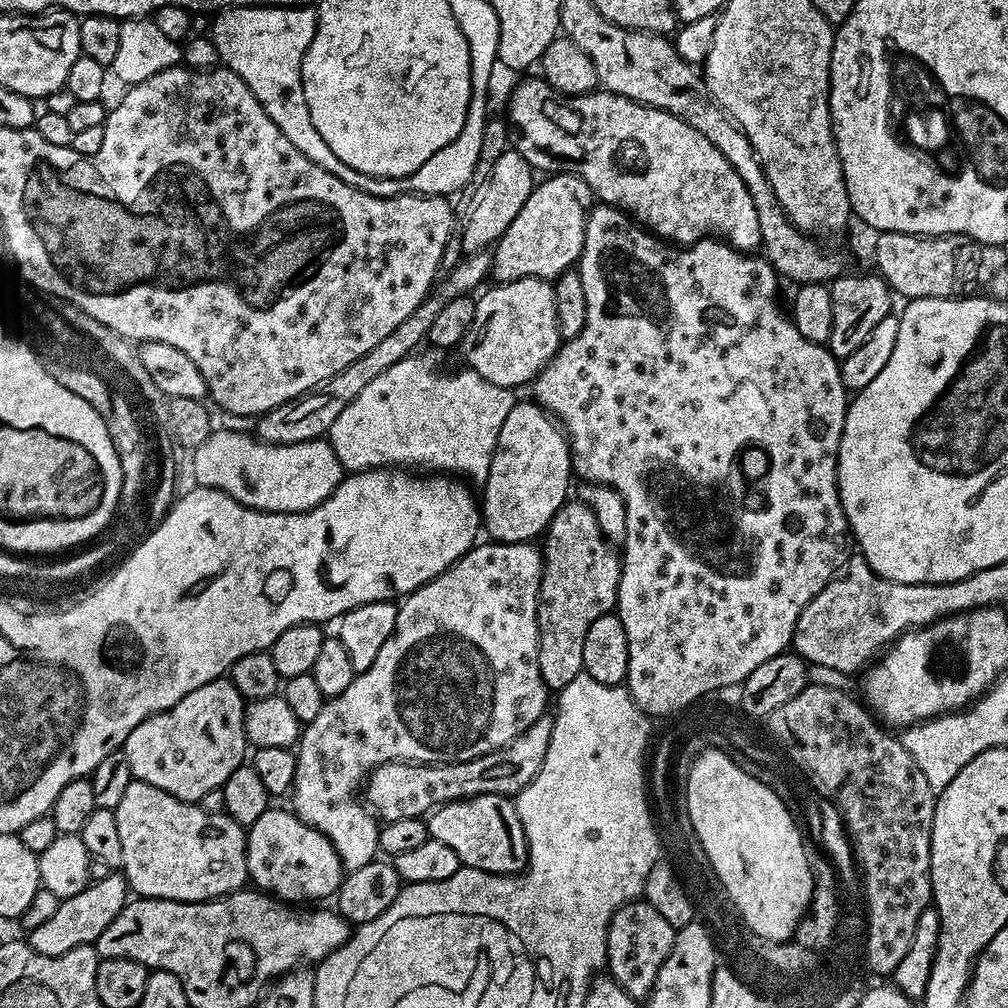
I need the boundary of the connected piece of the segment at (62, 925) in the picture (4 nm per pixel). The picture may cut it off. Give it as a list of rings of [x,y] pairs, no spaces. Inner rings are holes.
[[[112,870],[99,880],[93,879],[82,894],[74,894],[74,898],[66,898],[60,902],[58,910],[43,926],[34,926],[26,936],[26,942],[38,954],[57,956],[66,954],[83,944],[95,945],[96,939],[118,918],[130,900],[130,889],[127,880],[119,871]]]

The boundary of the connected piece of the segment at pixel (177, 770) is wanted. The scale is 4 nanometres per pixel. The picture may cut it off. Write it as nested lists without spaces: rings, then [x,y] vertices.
[[[221,678],[206,682],[206,686],[198,686],[198,690],[186,694],[182,702],[170,706],[170,710],[162,710],[138,722],[138,726],[130,730],[130,738],[126,738],[122,749],[126,762],[130,762],[133,777],[150,786],[158,786],[158,790],[166,790],[166,794],[174,798],[193,802],[199,802],[202,794],[209,790],[223,788],[226,778],[230,778],[230,774],[234,774],[234,770],[238,770],[245,763],[246,753],[250,748],[244,729],[245,707],[245,698],[238,694],[232,681]]]

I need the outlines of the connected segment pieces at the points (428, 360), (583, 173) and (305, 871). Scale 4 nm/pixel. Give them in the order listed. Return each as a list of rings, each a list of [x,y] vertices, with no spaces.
[[[420,350],[411,356],[402,358],[402,362],[394,362],[394,366],[390,366],[390,370],[378,374],[378,378],[374,378],[374,382],[365,386],[362,394],[358,394],[358,398],[354,398],[354,402],[350,402],[350,406],[346,406],[346,410],[342,410],[342,414],[338,414],[338,418],[334,418],[334,426],[330,426],[326,439],[332,445],[334,452],[338,454],[338,462],[342,462],[345,473],[364,472],[367,468],[395,466],[405,470],[423,470],[428,474],[455,474],[457,477],[467,478],[469,481],[476,480],[476,482],[483,482],[490,474],[490,462],[494,458],[498,446],[498,430],[502,430],[502,422],[506,422],[506,414],[510,414],[510,410],[518,403],[517,393],[511,388],[494,386],[494,382],[486,382],[486,378],[482,378],[482,374],[478,374],[467,366],[461,367],[461,372],[447,372],[440,365],[440,360],[436,357],[439,355],[435,351],[424,351]]]
[[[537,78],[537,80],[524,80],[513,90],[512,97],[508,100],[506,119],[514,129],[510,136],[511,147],[518,154],[522,154],[522,158],[526,158],[526,162],[534,170],[540,171],[541,168],[544,174],[572,172],[575,176],[580,176],[590,186],[593,197],[599,203],[612,204],[616,208],[624,209],[629,216],[646,226],[649,232],[659,236],[661,240],[671,242],[676,246],[687,246],[698,240],[715,238],[723,240],[724,243],[736,248],[739,252],[746,253],[751,253],[761,247],[758,210],[754,210],[754,198],[750,198],[750,190],[746,190],[746,186],[740,175],[734,170],[734,166],[730,166],[730,162],[726,162],[722,150],[718,150],[718,146],[714,146],[714,142],[709,142],[706,134],[698,134],[698,130],[694,130],[694,126],[682,122],[682,118],[657,108],[651,108],[648,104],[639,104],[637,100],[631,100],[625,96],[615,96],[607,90],[587,92],[581,96],[565,96],[549,86],[547,80]]]
[[[296,820],[294,826],[296,828],[276,828],[273,832],[268,832],[264,836],[264,844],[256,844],[256,842],[249,843],[248,846],[248,879],[259,891],[265,894],[271,894],[275,899],[285,902],[300,902],[296,900],[316,900],[312,902],[324,902],[324,899],[335,897],[336,893],[340,890],[340,881],[344,879],[346,875],[346,869],[341,864],[338,854],[334,850],[334,846],[331,842],[324,837],[321,832],[314,830],[310,826],[306,826],[306,822]]]

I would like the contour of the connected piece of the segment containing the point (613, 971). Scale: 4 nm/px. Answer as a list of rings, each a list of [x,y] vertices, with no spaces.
[[[637,898],[631,900],[629,904],[623,904],[610,918],[610,926],[606,934],[607,975],[616,980],[618,986],[622,986],[622,990],[629,992],[634,999],[643,1001],[652,991],[654,978],[658,978],[658,970],[662,970],[662,962],[666,962],[674,946],[676,933],[677,929],[672,928],[670,922],[666,922],[666,918],[662,918],[662,914],[658,914],[658,910],[654,910],[654,906],[650,906],[647,900]]]

